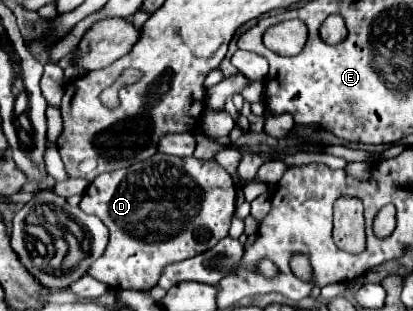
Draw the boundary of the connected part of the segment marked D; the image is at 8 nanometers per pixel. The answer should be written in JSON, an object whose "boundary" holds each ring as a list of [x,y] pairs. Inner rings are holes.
{"boundary":[[[155,153],[143,163],[99,175],[83,193],[79,207],[85,213],[97,215],[109,229],[107,249],[87,273],[113,289],[147,291],[157,285],[165,265],[195,257],[227,235],[231,213],[235,209],[235,195],[227,195],[227,189],[221,189],[221,165],[215,161],[201,161],[195,157],[181,159]]]}

